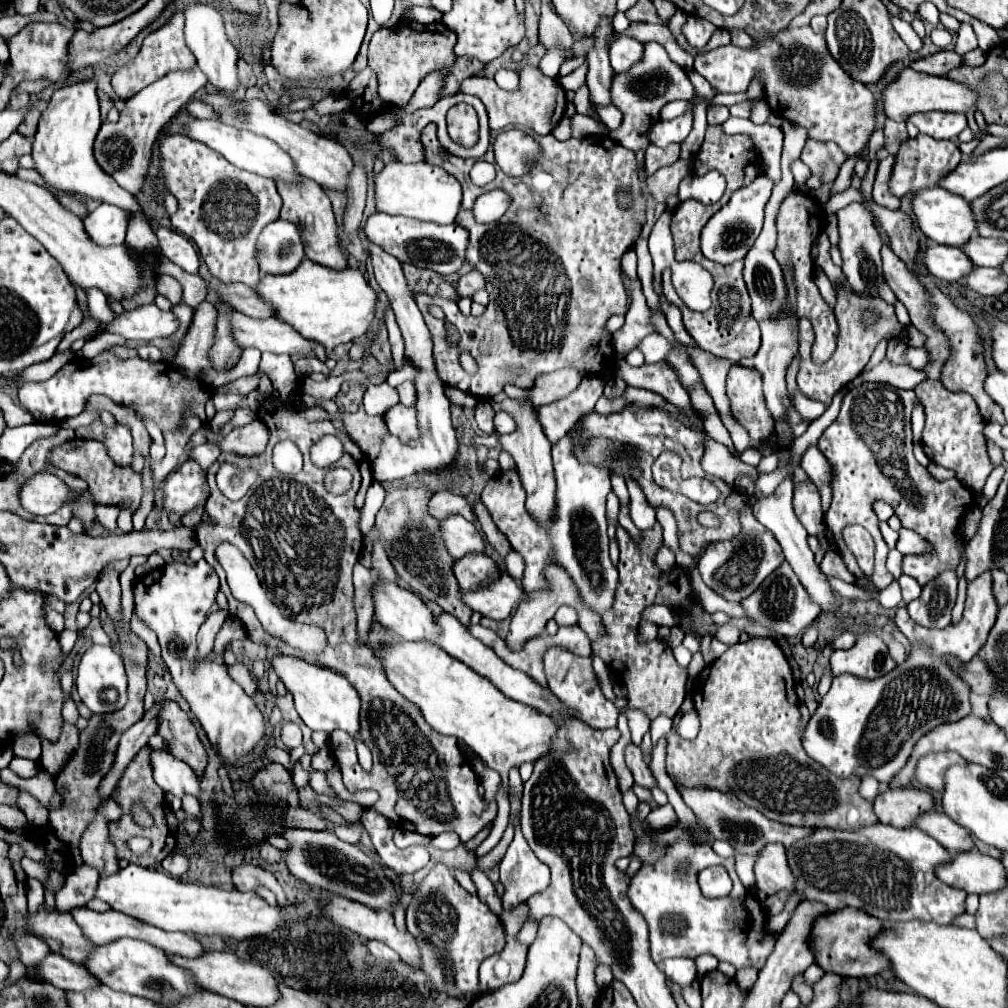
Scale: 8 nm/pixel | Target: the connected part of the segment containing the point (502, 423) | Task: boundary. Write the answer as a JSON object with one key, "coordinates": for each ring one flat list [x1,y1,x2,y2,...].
{"coordinates":[[498,411,494,415,494,429,498,433,512,433,516,429,516,423,514,423,514,419,506,411]]}

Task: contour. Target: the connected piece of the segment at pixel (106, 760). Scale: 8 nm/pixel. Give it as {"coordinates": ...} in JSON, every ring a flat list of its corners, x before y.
{"coordinates":[[134,555,130,558,128,567,120,574,119,581,122,590,121,607,124,626,118,629,119,640,121,643,121,654,124,663,126,663,126,675,128,675,128,703,124,709,116,711,116,713,106,713,106,715,92,715,92,719,88,721,88,727,84,731,80,731,80,747,74,753,74,757,64,765,64,769,56,775,56,789,60,791,60,795,66,801,66,807,58,809,58,811,50,811,50,825,56,831,56,835,64,841,68,841,68,845,78,847,80,837,84,833,84,829,88,827,88,821,92,821,92,817,96,815,96,807,100,805,100,781,108,775,108,771,112,769,114,757,116,757,116,747,118,741,122,737,122,733,126,729,130,729,136,721,140,721,140,717,144,715,144,689,146,689,146,661,148,661,148,649,146,644,130,629,130,619,134,609,134,597,132,587,136,580,134,569,136,566,144,565,148,557,142,555]]}

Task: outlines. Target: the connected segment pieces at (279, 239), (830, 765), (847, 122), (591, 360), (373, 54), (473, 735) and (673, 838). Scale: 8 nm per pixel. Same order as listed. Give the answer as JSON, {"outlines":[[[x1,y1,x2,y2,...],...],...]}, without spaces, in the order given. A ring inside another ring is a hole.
{"outlines":[[[280,217,268,223,256,241,256,255,262,273,292,273,292,269,296,269,296,265,300,265,300,261,304,259,304,243,296,225]],[[982,573,972,583,968,583,966,597,968,599,966,599,962,621,958,625,948,625,946,629,920,627,908,617,906,607,896,609,894,623,912,641,912,655,902,665,898,665,894,671,874,681,866,681,854,675,834,677,830,691,822,697,816,713,810,717,802,733,802,745,808,757,812,757,818,765,822,765,824,769,828,769,840,779,846,779,850,775,858,775,858,777,872,775,880,783,886,785,906,765,914,743,922,735,926,735,928,731,932,731,934,727,942,723,960,721,962,717,970,715,970,687,948,667,944,655,956,655,962,661,970,661,978,653,978,649,984,645,988,631,992,629,996,621,996,613,998,613,998,603,992,591,992,575]],[[812,27,784,29,772,39,758,41,754,49,734,45,716,47,704,55,696,55,694,69,706,77,718,93,744,93,758,71,766,101,778,117,806,127,812,139,838,143,846,155,862,153,876,129,876,101,872,99,872,91,854,81,832,59,824,35,812,33]],[[429,123,422,133,426,161,444,167,462,183,464,197,456,223,470,231,466,261,484,275,490,305,482,317,464,317,456,301,420,293,416,303,434,339,440,379,448,387,480,399,490,399,502,391,504,379,510,379,510,367,522,369,522,375,512,377,514,383,528,387,536,375,566,365,576,365,590,375,606,373,614,365,612,335,604,331,604,323,610,315,626,315,628,311,620,259,636,243,646,223,646,197,634,151,624,149,606,135,568,141,558,141,552,135,535,134,533,138,540,145,542,161,530,173,510,177,496,167,496,179,486,187,476,187,468,177,474,159,460,159,440,151,435,123],[618,185,630,185,636,193,636,201,628,211,622,211,616,203],[496,187,510,193,510,209,498,223,474,225,474,201,480,193],[568,189,572,191,570,201,566,199],[580,279,588,279,592,291,582,289],[430,305,438,305,460,331,458,347,448,347,444,339,446,325,428,313],[462,349,468,349,478,363,474,375,460,367]],[[404,13,400,15,400,23,394,27,380,27,370,41,368,47,368,67,378,75,378,95,380,99,392,105,408,105,422,77,432,71,450,67,456,61,454,55,456,33,448,29,444,23,420,25,416,21,408,21]],[[394,641,376,655,382,661,388,681,408,701,420,707,432,729,464,741,490,769,500,773,507,796,510,769,522,763,536,763,552,751,552,737,558,729,552,717,508,699,486,677,450,657,440,647,424,641]],[[668,829,656,835,660,845,666,845,668,853,656,865,642,865,642,869,630,879,628,897,632,905,644,915,650,927,650,945,654,963,662,963,668,957,692,957,710,953,718,961,728,961,736,969,762,969,764,961,772,953,778,933,766,933,766,915,758,899,746,889,736,871,734,857,720,857,710,845,692,845,680,829],[682,863,688,863,686,871,680,871],[706,865,726,867,734,881,732,895,724,899,708,899,700,893,696,875],[750,901,750,907,748,907]]]}

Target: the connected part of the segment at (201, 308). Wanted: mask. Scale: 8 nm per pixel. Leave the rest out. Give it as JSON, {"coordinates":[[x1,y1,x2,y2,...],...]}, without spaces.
{"coordinates":[[202,301,194,309,192,325,188,327,188,333,184,335,184,343,176,359,176,365,182,367,184,375,196,377,198,371,212,369,212,363,208,359,208,349,214,339,214,329,216,329,216,309,212,303]]}

